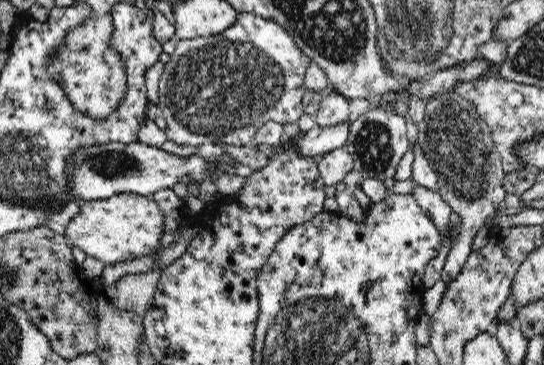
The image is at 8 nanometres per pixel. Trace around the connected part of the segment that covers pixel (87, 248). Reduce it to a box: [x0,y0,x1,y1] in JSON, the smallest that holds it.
[65,193,166,265]

